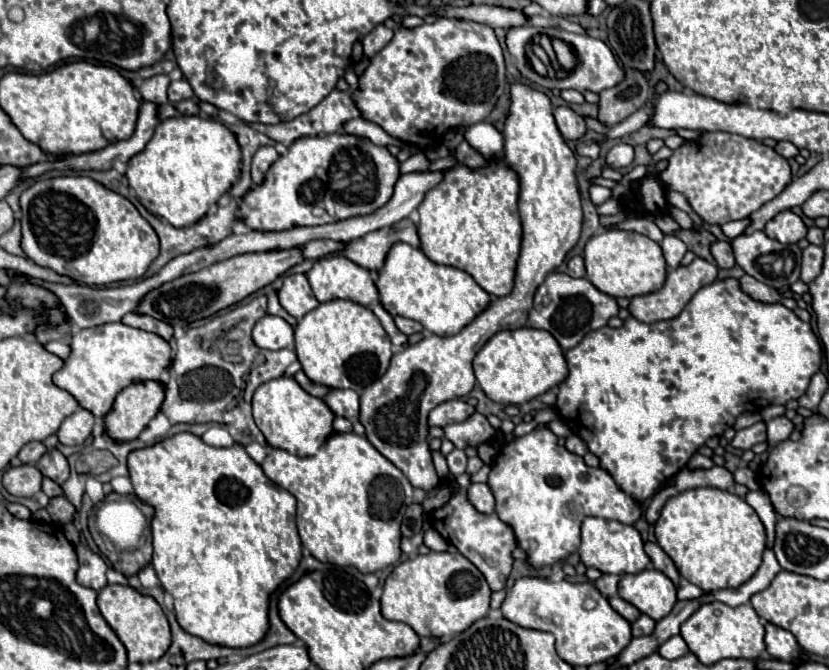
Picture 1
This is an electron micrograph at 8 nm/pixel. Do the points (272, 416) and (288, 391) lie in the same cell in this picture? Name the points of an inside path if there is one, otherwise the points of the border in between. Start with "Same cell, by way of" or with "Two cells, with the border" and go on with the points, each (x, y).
Same cell, by way of (277, 402)

